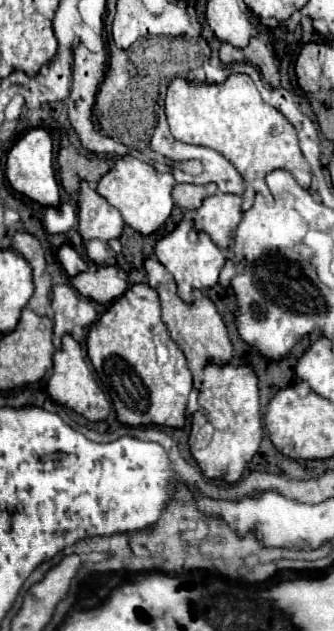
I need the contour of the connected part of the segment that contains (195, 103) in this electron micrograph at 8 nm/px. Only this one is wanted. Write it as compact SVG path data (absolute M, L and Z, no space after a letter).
M231 73L223 83L197 83L177 77L167 87L165 117L175 139L213 147L237 167L247 185L243 211L253 205L257 193L265 193L265 175L275 169L289 171L301 187L309 189L311 171L299 149L295 127L275 107L261 99L249 75Z

